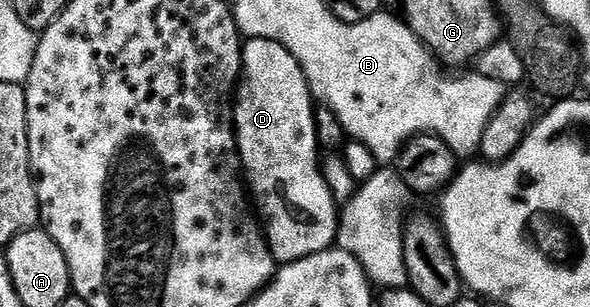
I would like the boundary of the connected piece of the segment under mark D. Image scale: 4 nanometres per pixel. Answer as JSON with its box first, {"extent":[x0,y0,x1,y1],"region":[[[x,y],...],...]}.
{"extent":[235,39,339,263],"region":[[[248,39],[241,52],[241,69],[243,77],[235,94],[235,129],[243,174],[248,189],[255,195],[255,206],[260,217],[269,218],[269,223],[264,223],[263,233],[273,253],[274,263],[298,262],[330,249],[337,240],[339,221],[339,205],[322,174],[322,163],[319,158],[317,160],[319,145],[314,118],[315,99],[295,56],[291,56],[291,52],[287,52],[287,48],[275,40]]]}

